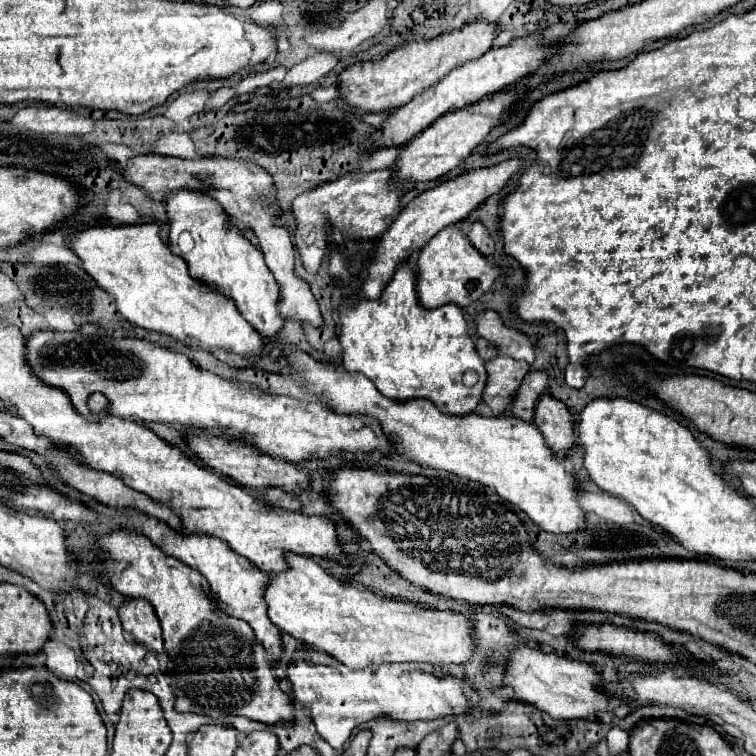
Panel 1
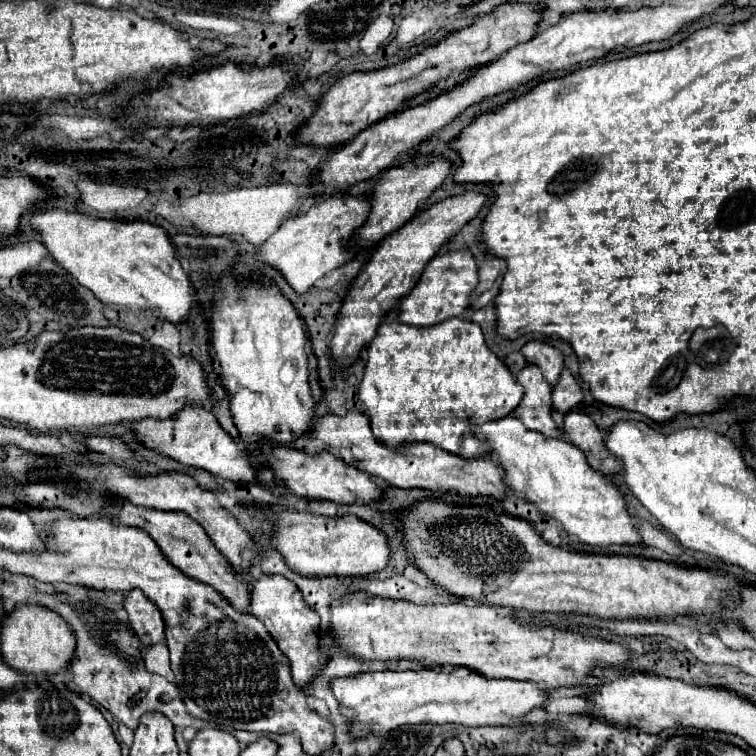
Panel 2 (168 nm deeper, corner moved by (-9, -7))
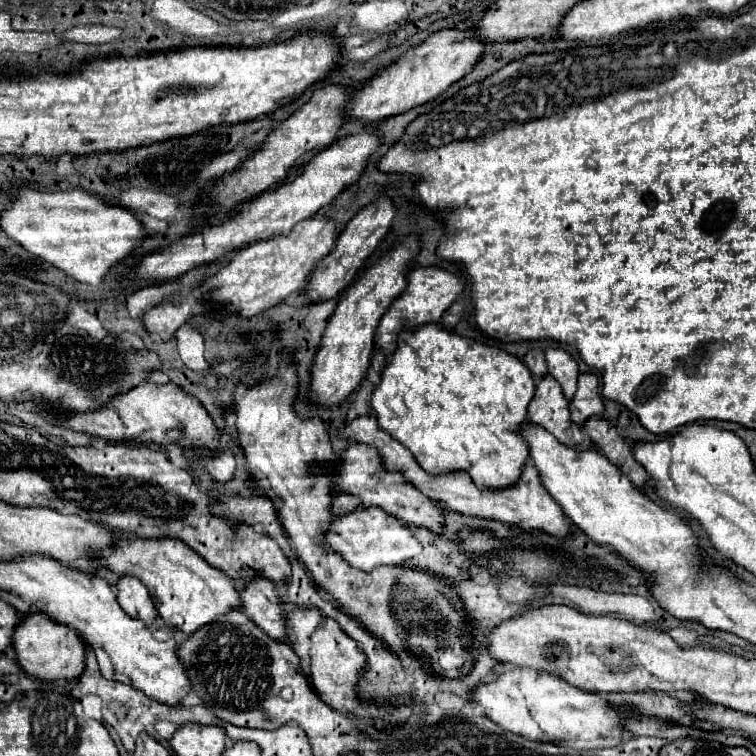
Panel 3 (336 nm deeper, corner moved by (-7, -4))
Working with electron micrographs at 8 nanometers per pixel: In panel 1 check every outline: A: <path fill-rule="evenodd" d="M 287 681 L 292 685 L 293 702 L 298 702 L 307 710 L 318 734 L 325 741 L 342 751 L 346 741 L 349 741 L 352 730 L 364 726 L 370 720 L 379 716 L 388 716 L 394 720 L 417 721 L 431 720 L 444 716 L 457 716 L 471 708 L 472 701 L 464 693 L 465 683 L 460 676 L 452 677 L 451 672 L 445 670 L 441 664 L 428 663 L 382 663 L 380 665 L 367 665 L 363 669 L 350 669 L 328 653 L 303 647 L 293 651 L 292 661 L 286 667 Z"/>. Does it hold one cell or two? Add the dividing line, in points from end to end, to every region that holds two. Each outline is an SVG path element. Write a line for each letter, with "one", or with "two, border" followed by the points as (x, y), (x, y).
A: one

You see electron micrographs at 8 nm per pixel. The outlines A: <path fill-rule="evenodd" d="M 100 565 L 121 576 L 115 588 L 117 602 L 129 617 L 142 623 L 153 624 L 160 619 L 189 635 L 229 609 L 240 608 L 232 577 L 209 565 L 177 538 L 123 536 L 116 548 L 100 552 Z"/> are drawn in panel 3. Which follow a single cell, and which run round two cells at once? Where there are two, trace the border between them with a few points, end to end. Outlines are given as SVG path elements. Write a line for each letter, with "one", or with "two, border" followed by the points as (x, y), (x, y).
A: two, border (121, 576), (134, 576), (144, 586), (159, 618)

